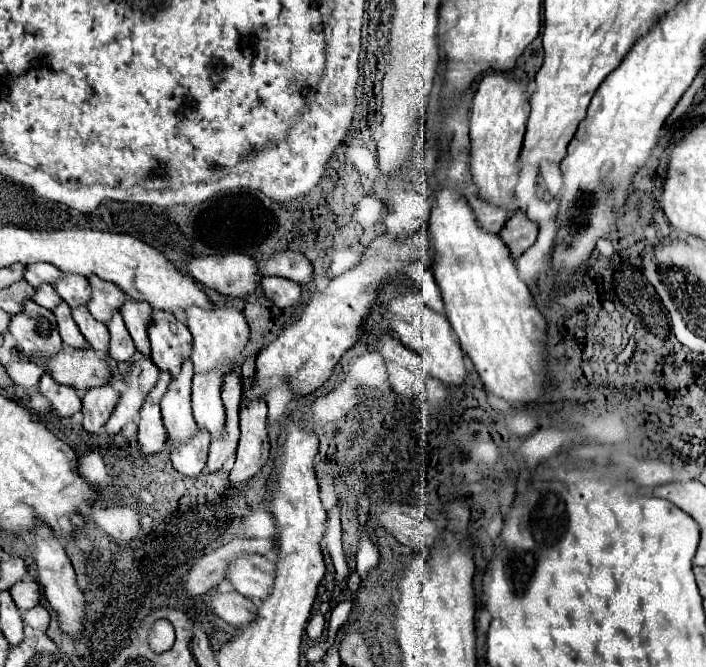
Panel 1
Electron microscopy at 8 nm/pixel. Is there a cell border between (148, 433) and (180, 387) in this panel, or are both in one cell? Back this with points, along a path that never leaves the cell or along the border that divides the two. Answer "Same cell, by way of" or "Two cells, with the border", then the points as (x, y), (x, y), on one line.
Two cells, with the border (167, 448), (168, 432), (163, 424), (160, 403), (172, 378)

